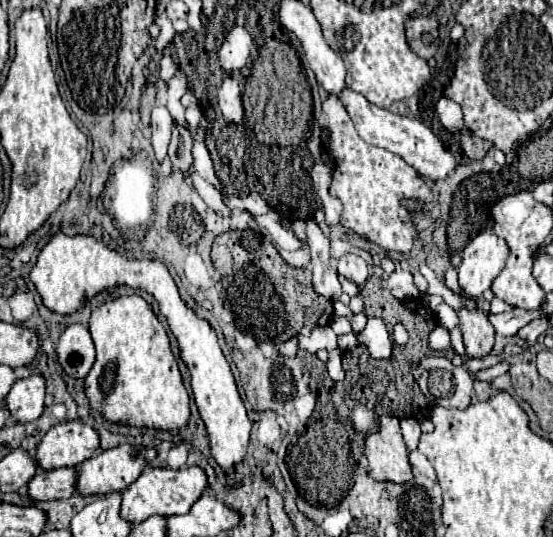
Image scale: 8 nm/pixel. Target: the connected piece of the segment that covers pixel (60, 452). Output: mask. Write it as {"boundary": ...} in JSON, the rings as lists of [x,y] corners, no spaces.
{"boundary":[[[80,421],[54,425],[36,447],[36,465],[52,471],[58,467],[78,467],[100,447],[98,433]]]}

